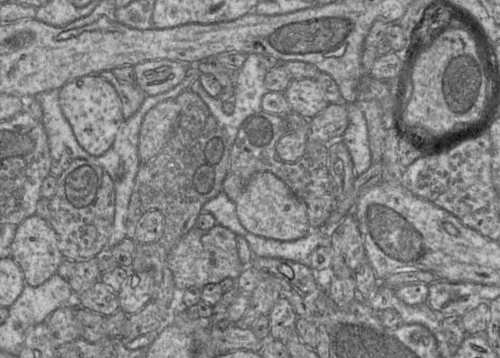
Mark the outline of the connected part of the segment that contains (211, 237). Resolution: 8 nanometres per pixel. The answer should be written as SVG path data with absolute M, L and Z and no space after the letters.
M216 225L211 229L192 228L169 255L169 268L179 291L189 287L202 289L207 284L217 284L223 279L238 279L246 266L240 260L237 235L230 229Z

